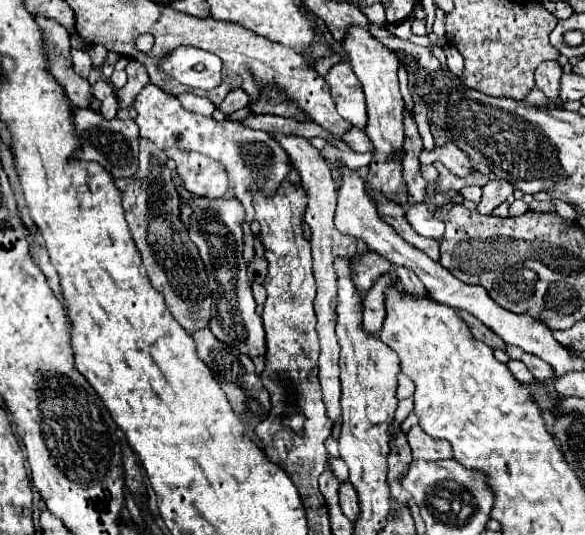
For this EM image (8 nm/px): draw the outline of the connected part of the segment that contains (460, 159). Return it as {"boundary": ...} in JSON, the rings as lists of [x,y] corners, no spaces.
{"boundary":[[[447,142],[445,146],[435,148],[433,152],[435,152],[437,160],[443,162],[445,168],[449,168],[455,176],[461,176],[463,178],[463,176],[469,176],[471,174],[473,166],[469,162],[469,156],[465,152],[461,152],[453,142]]]}

